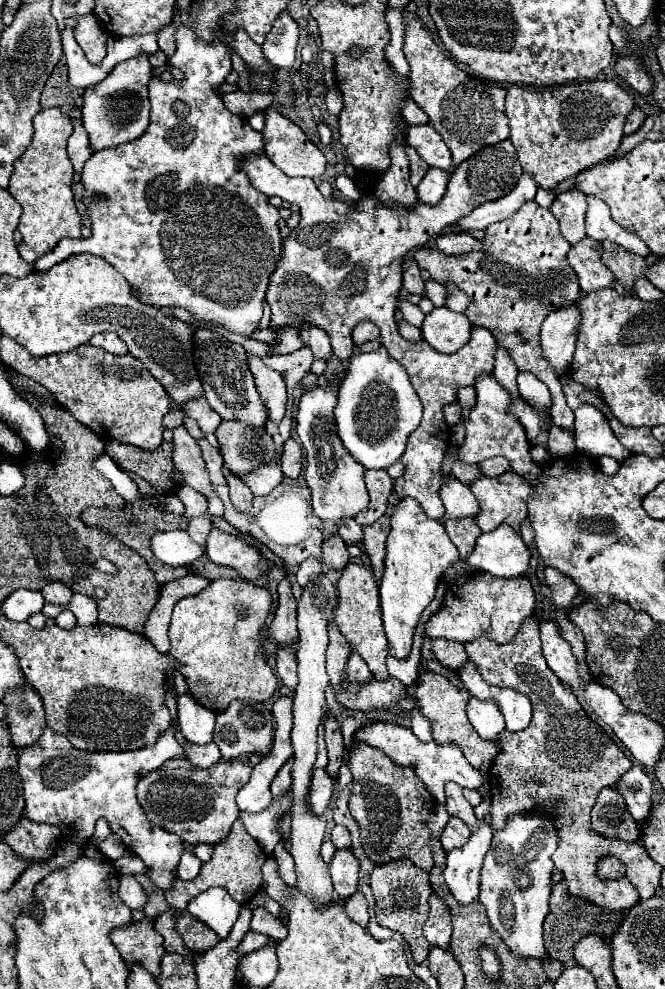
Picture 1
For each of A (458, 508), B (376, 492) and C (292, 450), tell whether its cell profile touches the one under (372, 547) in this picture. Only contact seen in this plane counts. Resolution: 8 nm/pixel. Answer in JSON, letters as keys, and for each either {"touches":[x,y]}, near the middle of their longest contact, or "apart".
{"A":"apart","B":{"touches":[374,521]},"C":"apart"}

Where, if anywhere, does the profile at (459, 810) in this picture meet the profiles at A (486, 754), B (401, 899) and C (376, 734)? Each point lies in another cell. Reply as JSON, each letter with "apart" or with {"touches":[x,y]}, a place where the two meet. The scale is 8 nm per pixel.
{"A":"apart","B":"apart","C":{"touches":[445,786]}}

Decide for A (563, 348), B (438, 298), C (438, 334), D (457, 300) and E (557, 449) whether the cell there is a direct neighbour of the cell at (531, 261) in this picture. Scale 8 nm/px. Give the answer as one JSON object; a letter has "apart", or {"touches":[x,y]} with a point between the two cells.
{"A":{"touches":[539,339]},"B":{"touches":[438,282]},"C":{"touches":[468,319]},"D":{"touches":[461,291]},"E":{"touches":[561,428]}}

